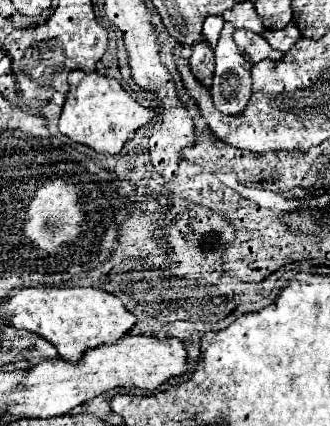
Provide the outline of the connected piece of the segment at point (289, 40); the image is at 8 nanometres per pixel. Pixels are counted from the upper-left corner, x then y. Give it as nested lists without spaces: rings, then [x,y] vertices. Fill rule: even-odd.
[[[291,21],[285,29],[281,29],[281,31],[265,31],[263,33],[263,37],[265,37],[265,41],[273,47],[273,49],[277,49],[277,51],[289,51],[299,39],[301,39],[301,31],[295,27],[295,23]]]

